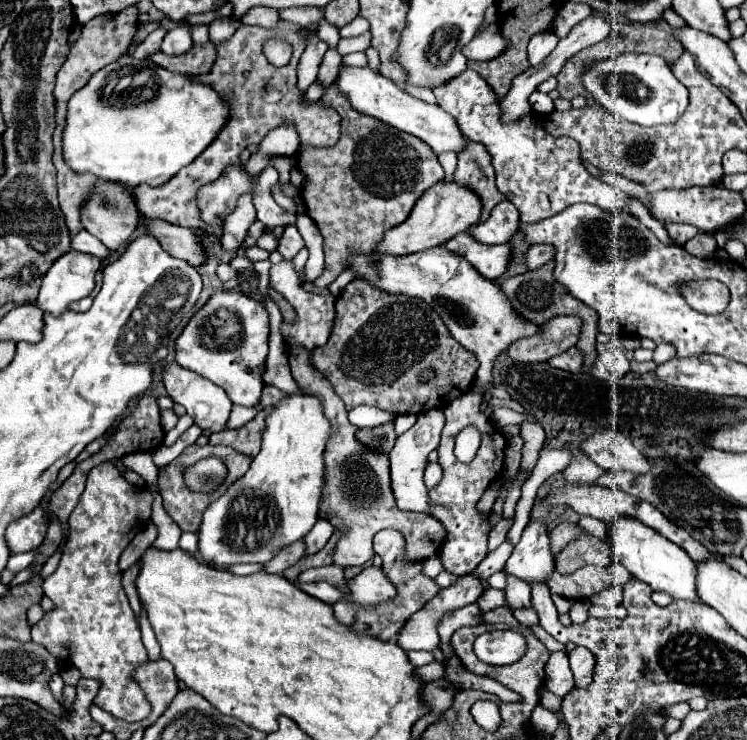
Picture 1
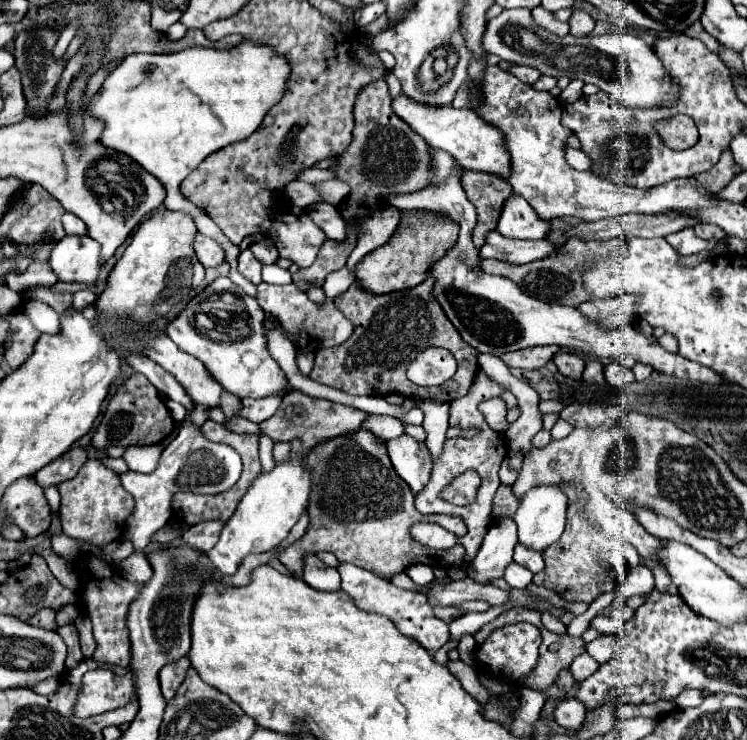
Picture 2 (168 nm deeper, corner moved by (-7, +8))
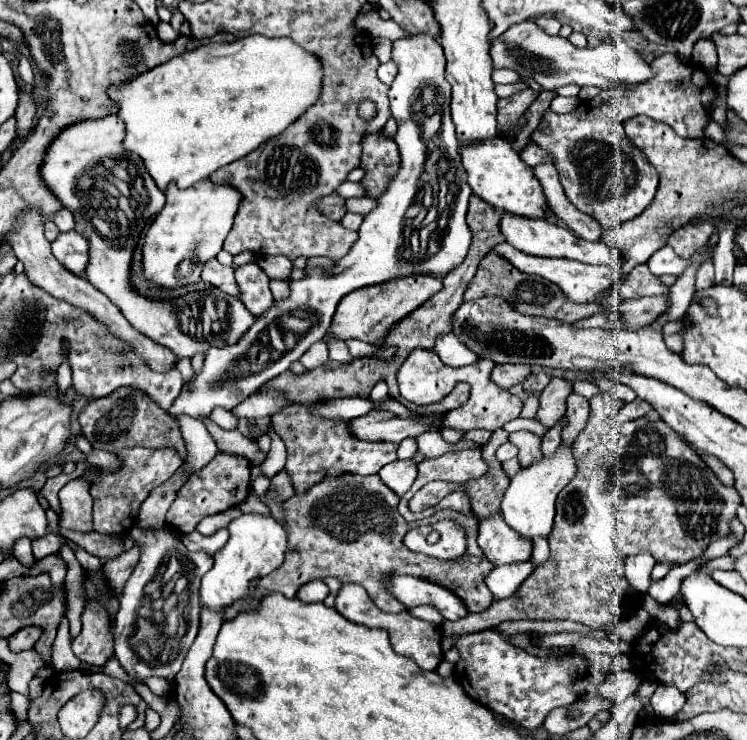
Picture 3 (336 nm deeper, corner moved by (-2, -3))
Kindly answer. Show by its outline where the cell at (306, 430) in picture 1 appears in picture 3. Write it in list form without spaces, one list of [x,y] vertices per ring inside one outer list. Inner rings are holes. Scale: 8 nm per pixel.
[[[243,513],[229,523],[227,545],[213,555],[213,569],[201,581],[201,605],[209,609],[223,609],[237,599],[247,595],[249,581],[255,577],[265,577],[283,563],[283,553],[287,545],[287,531],[271,515]]]

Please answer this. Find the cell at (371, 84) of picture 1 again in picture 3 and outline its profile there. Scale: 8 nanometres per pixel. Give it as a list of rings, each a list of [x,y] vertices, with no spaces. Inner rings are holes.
[[[483,139],[483,143],[459,141],[459,157],[461,165],[467,171],[467,183],[471,185],[473,193],[485,199],[489,205],[513,215],[525,215],[535,219],[543,217],[547,205],[543,189],[537,177],[533,175],[533,169],[521,161],[519,153],[511,147],[507,139]]]

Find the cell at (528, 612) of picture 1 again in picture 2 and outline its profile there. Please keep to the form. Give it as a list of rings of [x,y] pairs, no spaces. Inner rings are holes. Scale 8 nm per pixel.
[[[548,612],[542,614],[542,624],[550,630],[550,632],[556,632],[556,634],[566,634],[566,624],[554,616],[550,616]]]

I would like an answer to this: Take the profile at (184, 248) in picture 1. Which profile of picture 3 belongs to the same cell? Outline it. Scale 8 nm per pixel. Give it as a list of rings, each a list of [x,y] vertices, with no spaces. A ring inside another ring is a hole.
[[[209,259],[205,265],[203,265],[203,273],[201,273],[201,279],[205,283],[211,283],[213,287],[229,293],[229,295],[237,295],[237,283],[235,283],[235,277],[233,277],[233,267],[225,267],[221,265],[217,259]]]

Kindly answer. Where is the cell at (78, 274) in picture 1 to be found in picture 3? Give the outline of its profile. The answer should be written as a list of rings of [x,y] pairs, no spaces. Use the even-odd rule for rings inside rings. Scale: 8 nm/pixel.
[[[75,231],[61,233],[53,243],[55,259],[73,275],[81,275],[89,263],[89,243]]]

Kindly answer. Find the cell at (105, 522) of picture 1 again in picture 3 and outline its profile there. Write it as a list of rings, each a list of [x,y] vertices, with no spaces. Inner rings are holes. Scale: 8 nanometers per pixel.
[[[69,481],[59,491],[61,511],[59,511],[59,527],[89,533],[93,531],[93,519],[91,519],[91,507],[93,497],[89,493],[91,485],[85,481]]]

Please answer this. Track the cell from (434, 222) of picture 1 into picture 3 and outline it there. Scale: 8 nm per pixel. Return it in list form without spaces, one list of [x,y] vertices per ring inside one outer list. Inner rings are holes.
[[[409,275],[403,279],[393,279],[379,283],[375,287],[361,287],[351,295],[345,295],[339,301],[339,307],[333,315],[329,331],[339,339],[361,339],[365,343],[379,343],[393,323],[409,315],[413,309],[423,305],[435,291],[439,291],[443,277],[441,275]]]

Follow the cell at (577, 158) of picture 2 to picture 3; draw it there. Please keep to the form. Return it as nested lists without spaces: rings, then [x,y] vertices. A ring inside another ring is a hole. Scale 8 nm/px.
[[[529,143],[527,145],[527,149],[521,153],[521,159],[527,163],[527,165],[531,165],[531,167],[535,167],[535,165],[539,165],[539,163],[553,163],[553,159],[551,159],[551,155],[547,153],[547,151],[543,151],[539,145],[535,145],[535,143]]]

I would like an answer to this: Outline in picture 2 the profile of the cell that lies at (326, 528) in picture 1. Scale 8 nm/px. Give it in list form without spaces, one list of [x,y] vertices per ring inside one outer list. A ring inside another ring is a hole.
[[[308,556],[304,564],[302,580],[314,590],[340,590],[340,574],[336,568],[328,568],[316,556]]]

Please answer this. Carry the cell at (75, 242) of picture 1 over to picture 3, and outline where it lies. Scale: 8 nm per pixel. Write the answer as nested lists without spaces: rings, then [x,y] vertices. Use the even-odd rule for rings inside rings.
[[[59,209],[59,211],[55,213],[53,221],[55,221],[55,225],[59,227],[61,233],[67,233],[67,231],[71,231],[71,229],[75,227],[73,215],[71,215],[71,211],[67,211],[67,209]]]

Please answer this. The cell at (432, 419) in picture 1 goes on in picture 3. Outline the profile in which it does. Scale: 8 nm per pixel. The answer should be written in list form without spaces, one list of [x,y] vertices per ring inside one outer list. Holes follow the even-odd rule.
[[[397,459],[395,463],[387,463],[387,467],[379,471],[379,477],[389,489],[403,497],[417,479],[417,463],[411,459]]]

